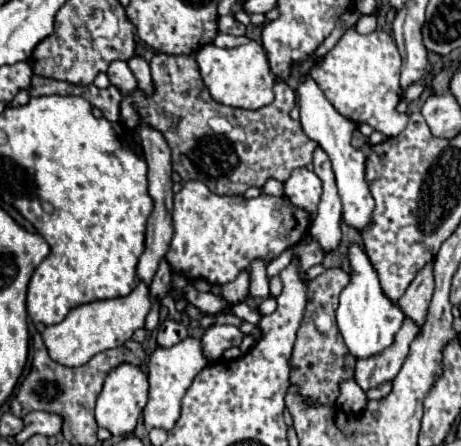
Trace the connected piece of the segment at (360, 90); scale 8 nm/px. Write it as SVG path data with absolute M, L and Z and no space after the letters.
M349 28L337 46L321 60L321 64L311 68L311 78L341 116L355 124L369 124L389 138L402 132L409 120L407 114L395 110L403 96L399 68L401 56L387 32L375 30L363 36L355 28Z

